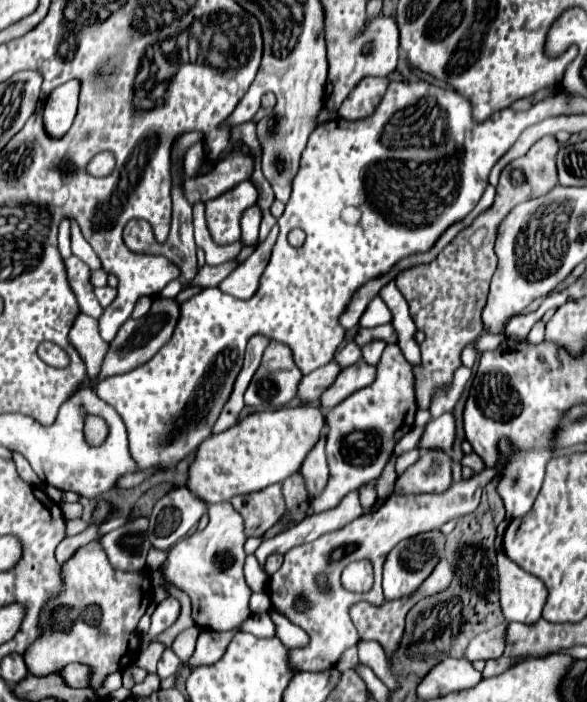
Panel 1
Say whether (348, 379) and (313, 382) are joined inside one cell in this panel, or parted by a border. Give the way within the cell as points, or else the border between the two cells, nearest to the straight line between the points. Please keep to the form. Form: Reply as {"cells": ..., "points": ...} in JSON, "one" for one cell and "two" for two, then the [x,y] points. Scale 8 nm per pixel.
{"cells":"two","points":[[318,403],[322,393],[334,383],[336,377],[340,374],[341,368]]}

